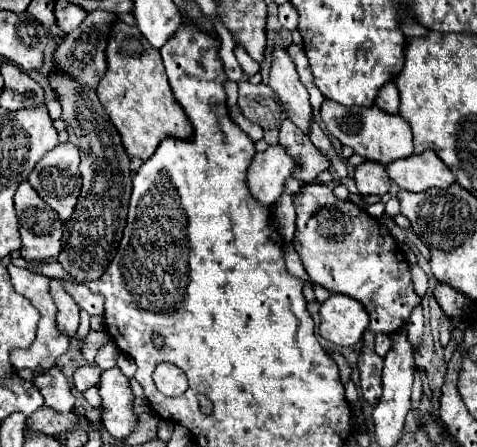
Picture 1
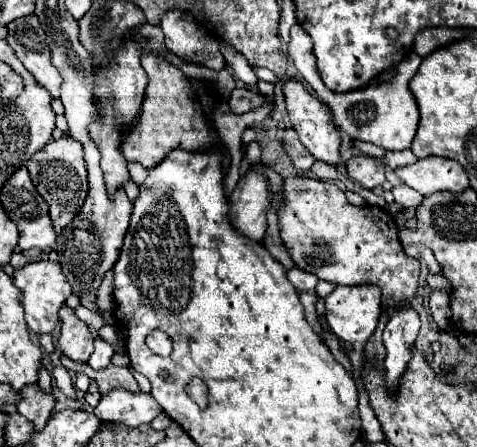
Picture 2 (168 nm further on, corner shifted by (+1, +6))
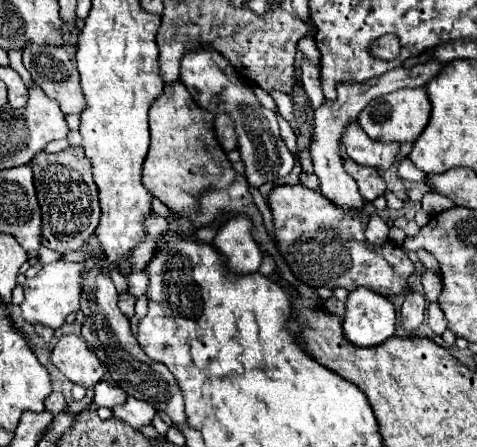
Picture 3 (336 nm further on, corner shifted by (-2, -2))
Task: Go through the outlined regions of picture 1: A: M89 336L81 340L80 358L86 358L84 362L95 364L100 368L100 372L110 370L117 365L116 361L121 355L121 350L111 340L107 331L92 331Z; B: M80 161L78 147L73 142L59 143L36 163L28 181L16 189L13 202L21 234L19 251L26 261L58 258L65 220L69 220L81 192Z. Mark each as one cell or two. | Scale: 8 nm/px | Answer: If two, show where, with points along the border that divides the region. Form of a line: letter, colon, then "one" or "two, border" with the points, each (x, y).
A: two, border (111, 340), (95, 354), (93, 362)
B: two, border (28, 181), (29, 185), (64, 221)

